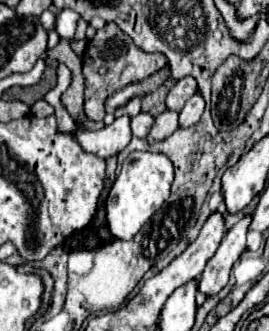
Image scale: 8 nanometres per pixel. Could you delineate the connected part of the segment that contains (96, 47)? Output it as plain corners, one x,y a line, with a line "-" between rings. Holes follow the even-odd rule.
108,23
100,31
96,31
94,39
88,43
84,53
84,77
86,77
86,101
84,101
84,115
90,121
102,121
104,119
104,101
110,93
116,89
122,89
130,83
142,81
156,71
160,71
166,65
166,57
162,53
144,53
134,45
134,41
118,29
116,23
-
106,67
106,73
100,75
98,69

